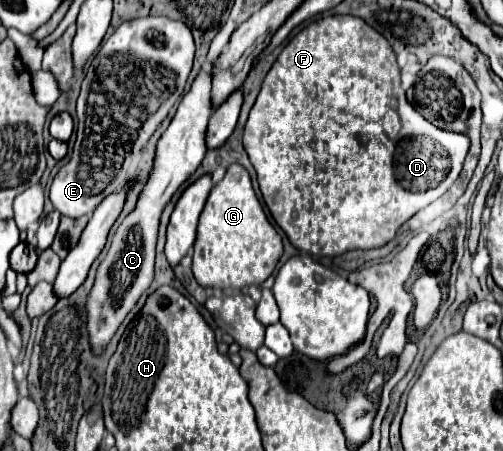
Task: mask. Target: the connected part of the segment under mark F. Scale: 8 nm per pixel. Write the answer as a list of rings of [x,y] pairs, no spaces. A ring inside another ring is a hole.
[[[325,16],[307,24],[281,50],[267,72],[245,124],[243,146],[257,170],[259,190],[291,244],[313,256],[385,246],[413,214],[441,198],[457,180],[469,152],[469,136],[427,122],[405,98],[389,42],[357,16]],[[401,138],[433,138],[449,154],[449,174],[433,190],[405,190],[393,174],[393,150]]]

